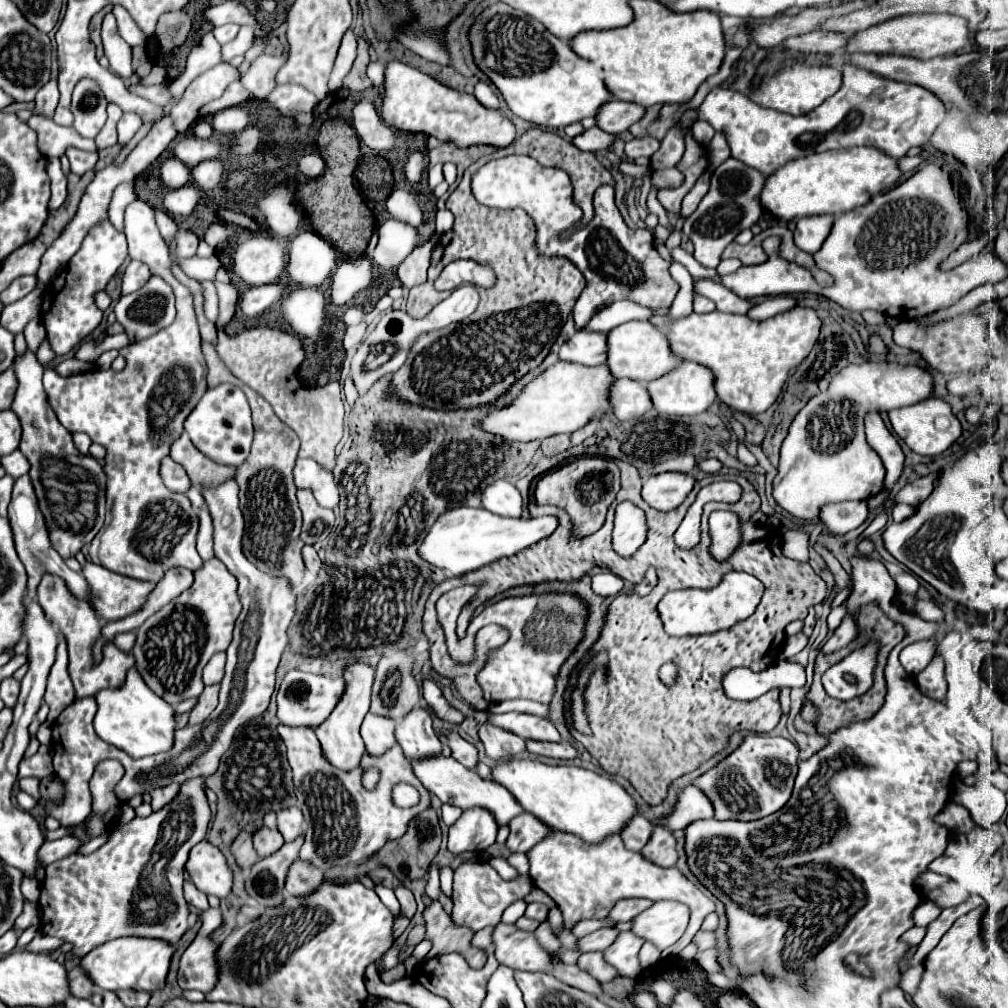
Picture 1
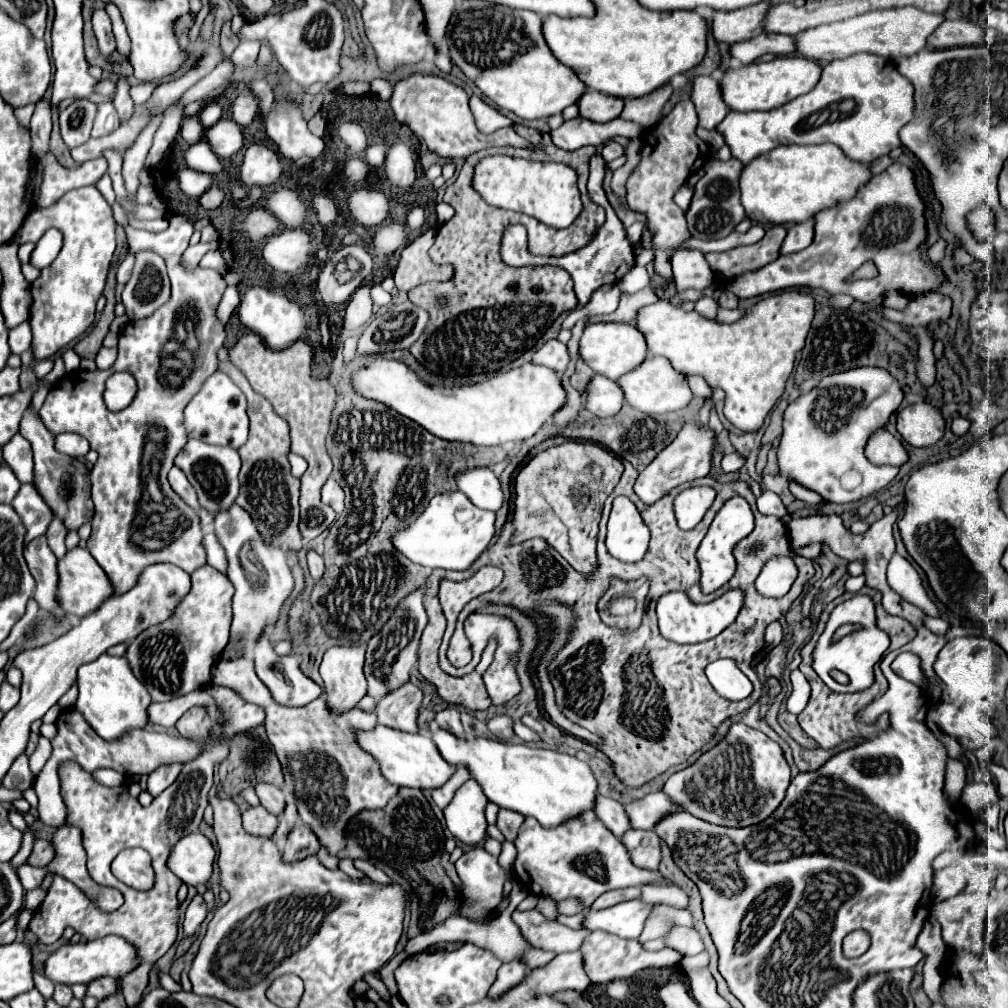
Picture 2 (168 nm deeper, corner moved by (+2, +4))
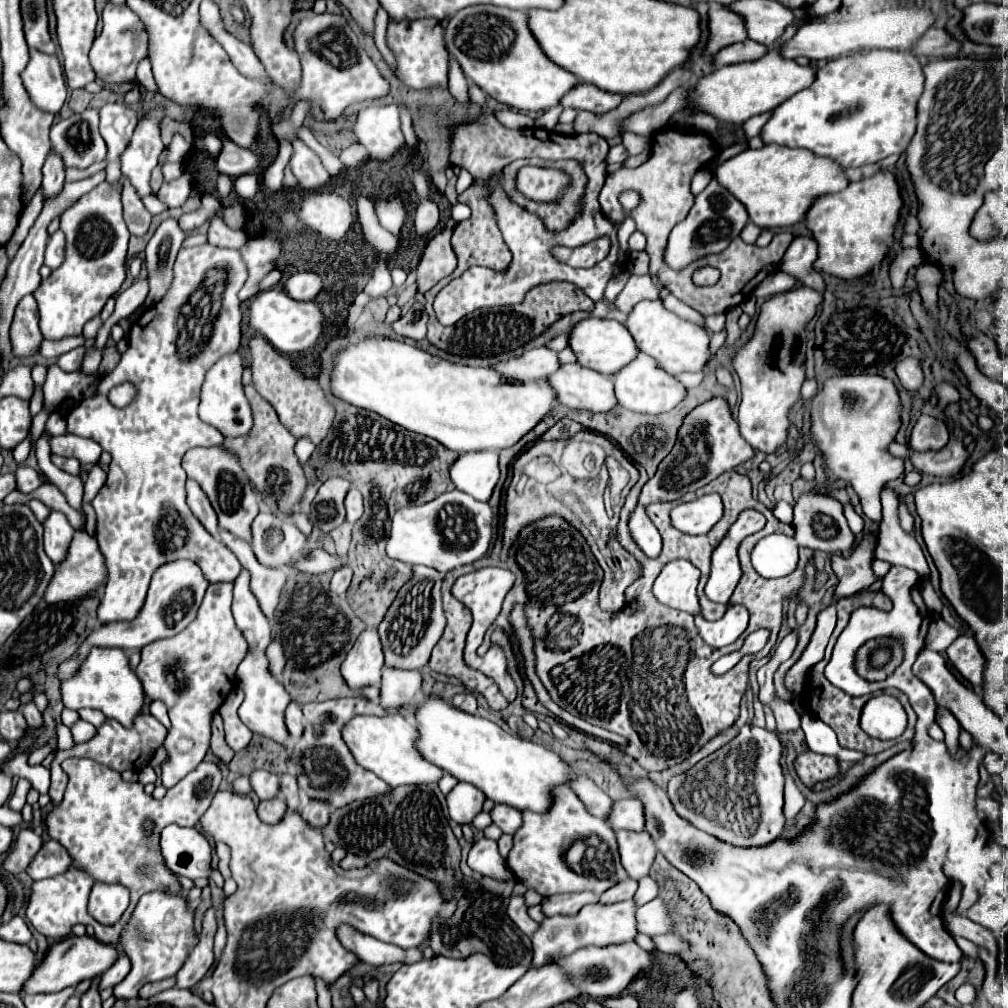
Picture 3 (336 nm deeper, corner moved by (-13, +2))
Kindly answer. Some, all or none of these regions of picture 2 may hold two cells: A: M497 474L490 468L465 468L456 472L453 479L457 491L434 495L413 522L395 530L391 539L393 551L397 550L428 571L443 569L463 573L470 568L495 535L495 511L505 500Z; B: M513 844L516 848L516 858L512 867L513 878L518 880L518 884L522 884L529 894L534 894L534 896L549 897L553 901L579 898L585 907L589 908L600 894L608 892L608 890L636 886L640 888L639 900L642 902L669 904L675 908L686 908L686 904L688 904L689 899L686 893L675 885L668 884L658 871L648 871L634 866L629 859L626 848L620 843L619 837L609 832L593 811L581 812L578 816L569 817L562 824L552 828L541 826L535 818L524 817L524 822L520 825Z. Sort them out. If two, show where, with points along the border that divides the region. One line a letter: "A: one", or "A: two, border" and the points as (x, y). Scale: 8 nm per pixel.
A: two, border (457, 491), (461, 491), (478, 507), (494, 512)
B: two, border (667, 884), (651, 882), (638, 886)

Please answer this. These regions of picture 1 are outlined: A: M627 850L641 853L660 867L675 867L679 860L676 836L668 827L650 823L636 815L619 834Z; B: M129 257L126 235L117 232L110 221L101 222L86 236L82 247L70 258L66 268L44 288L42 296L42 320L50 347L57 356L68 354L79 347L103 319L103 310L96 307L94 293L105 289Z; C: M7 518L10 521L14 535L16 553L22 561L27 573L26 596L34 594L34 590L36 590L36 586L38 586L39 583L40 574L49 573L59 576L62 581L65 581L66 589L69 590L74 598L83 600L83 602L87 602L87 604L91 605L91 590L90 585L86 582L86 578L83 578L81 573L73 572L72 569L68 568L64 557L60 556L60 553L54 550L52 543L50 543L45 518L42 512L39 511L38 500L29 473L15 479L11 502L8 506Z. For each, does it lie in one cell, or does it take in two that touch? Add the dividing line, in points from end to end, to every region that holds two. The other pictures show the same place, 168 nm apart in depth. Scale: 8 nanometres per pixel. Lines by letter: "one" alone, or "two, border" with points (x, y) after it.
A: two, border (655, 824), (652, 834), (648, 842), (641, 849), (641, 852)
B: one
C: one

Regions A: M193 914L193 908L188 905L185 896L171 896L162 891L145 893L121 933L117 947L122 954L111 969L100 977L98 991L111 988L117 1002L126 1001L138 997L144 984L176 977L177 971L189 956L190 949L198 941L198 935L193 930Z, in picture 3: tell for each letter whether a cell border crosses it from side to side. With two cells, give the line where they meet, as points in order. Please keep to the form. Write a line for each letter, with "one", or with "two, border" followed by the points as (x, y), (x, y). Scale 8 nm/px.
A: two, border (122, 953), (128, 958), (130, 969), (111, 988)

